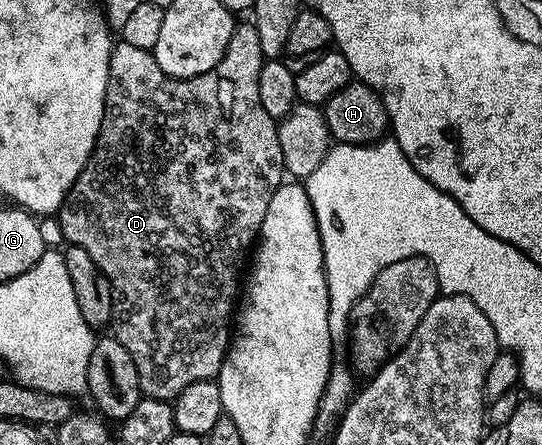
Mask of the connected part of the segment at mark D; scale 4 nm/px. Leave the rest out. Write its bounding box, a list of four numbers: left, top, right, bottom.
[57,23,285,402]

